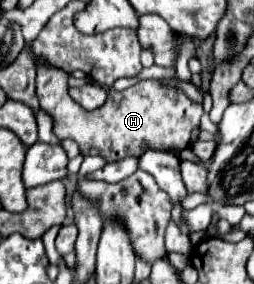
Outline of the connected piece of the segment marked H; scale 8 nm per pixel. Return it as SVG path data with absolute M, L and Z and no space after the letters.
M44 61L38 63L38 77L36 77L36 93L40 99L40 107L52 117L52 131L60 139L72 139L78 143L82 155L100 155L106 163L122 161L126 157L140 157L148 149L160 151L184 151L188 147L190 131L200 123L202 105L188 99L188 95L172 85L162 85L160 81L138 81L130 89L124 91L108 91L108 103L96 111L84 111L70 95L68 95L68 73L52 67Z

